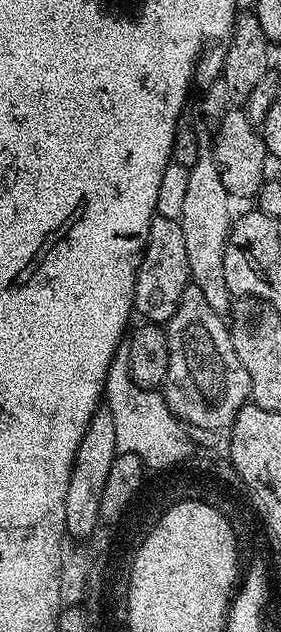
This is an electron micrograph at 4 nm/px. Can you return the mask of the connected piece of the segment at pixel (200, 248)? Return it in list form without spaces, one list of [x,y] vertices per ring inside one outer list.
[[[205,129],[199,130],[199,149],[201,152],[195,165],[189,168],[187,194],[179,222],[187,244],[189,278],[192,286],[203,289],[203,297],[207,297],[211,309],[215,309],[215,313],[225,317],[231,311],[231,292],[227,285],[227,277],[223,273],[223,253],[229,240],[231,226],[231,215],[229,219],[231,196],[223,185],[223,177],[213,156],[210,132]]]

